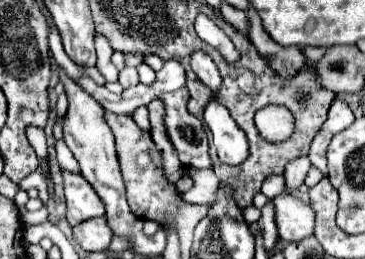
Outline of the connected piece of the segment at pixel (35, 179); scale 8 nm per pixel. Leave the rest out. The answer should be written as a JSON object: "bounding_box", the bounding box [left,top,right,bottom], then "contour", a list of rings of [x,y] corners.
{"bounding_box":[20,157,50,203],"contour":[[[48,157],[44,161],[40,161],[38,169],[34,173],[30,173],[28,177],[24,177],[20,181],[20,189],[28,191],[28,189],[38,189],[42,203],[46,203],[49,199],[48,194],[48,175],[50,175],[50,161]]]}

